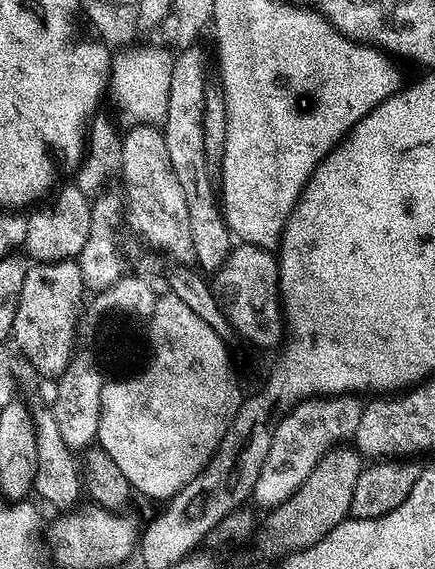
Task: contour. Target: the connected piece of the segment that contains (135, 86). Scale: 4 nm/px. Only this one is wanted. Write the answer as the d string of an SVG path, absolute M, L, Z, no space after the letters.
M128 45L112 57L107 87L109 100L127 128L164 123L170 96L174 55L161 46L137 45Z

